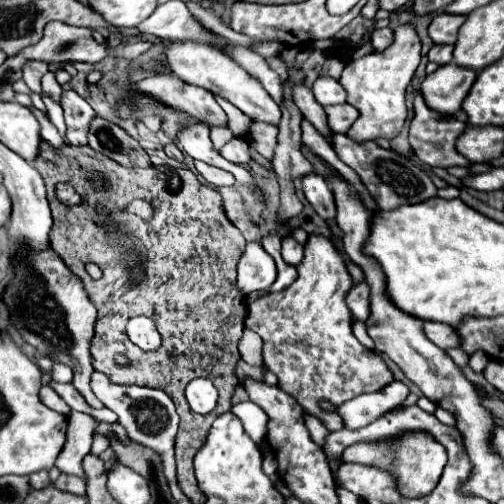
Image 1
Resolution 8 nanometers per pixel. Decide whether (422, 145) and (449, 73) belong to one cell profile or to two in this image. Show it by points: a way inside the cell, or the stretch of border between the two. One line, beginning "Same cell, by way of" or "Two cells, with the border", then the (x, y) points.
Two cells, with the border (420, 91), (423, 94), (422, 98), (425, 100), (425, 105), (428, 105), (429, 109), (434, 109), (439, 113), (443, 113), (443, 115), (453, 116)

